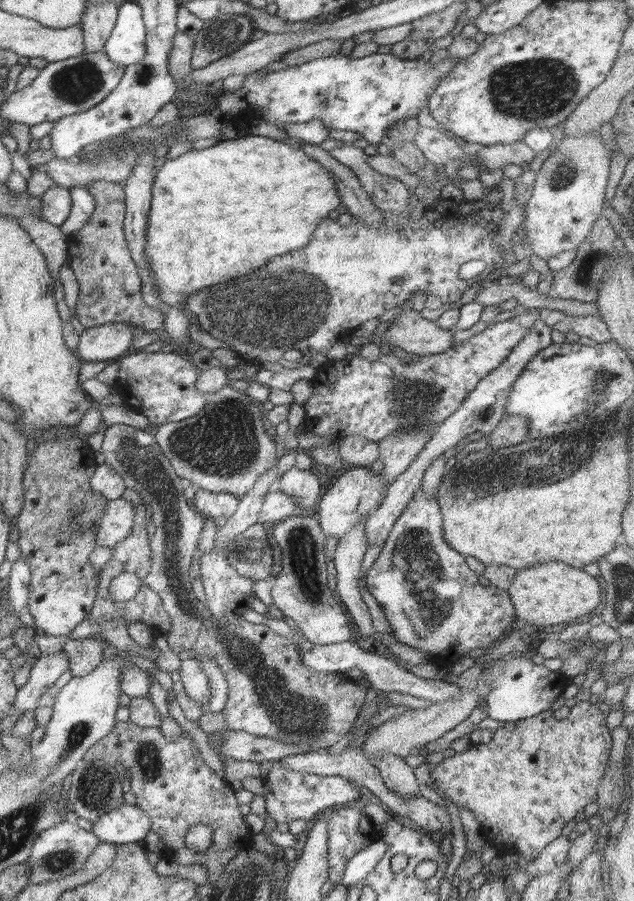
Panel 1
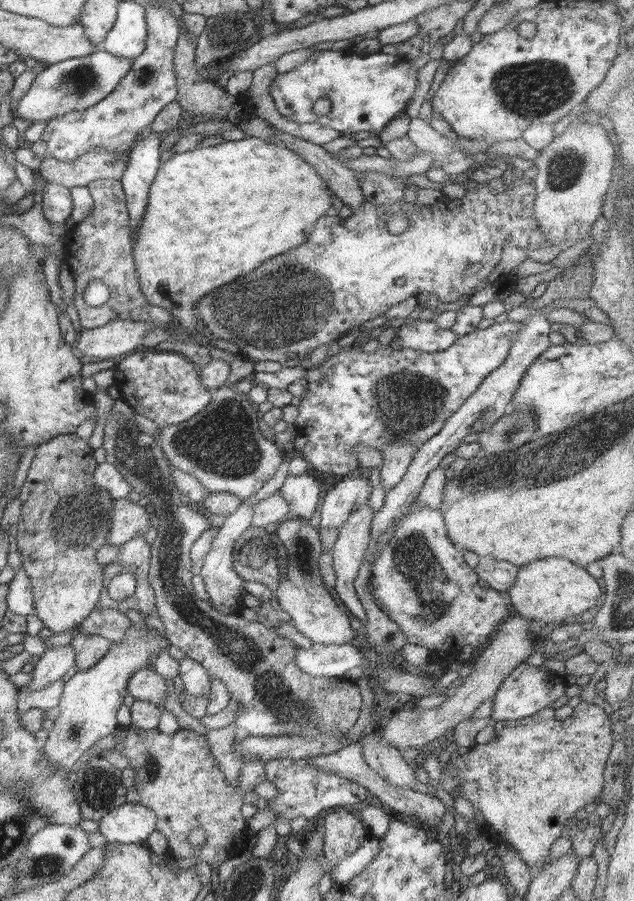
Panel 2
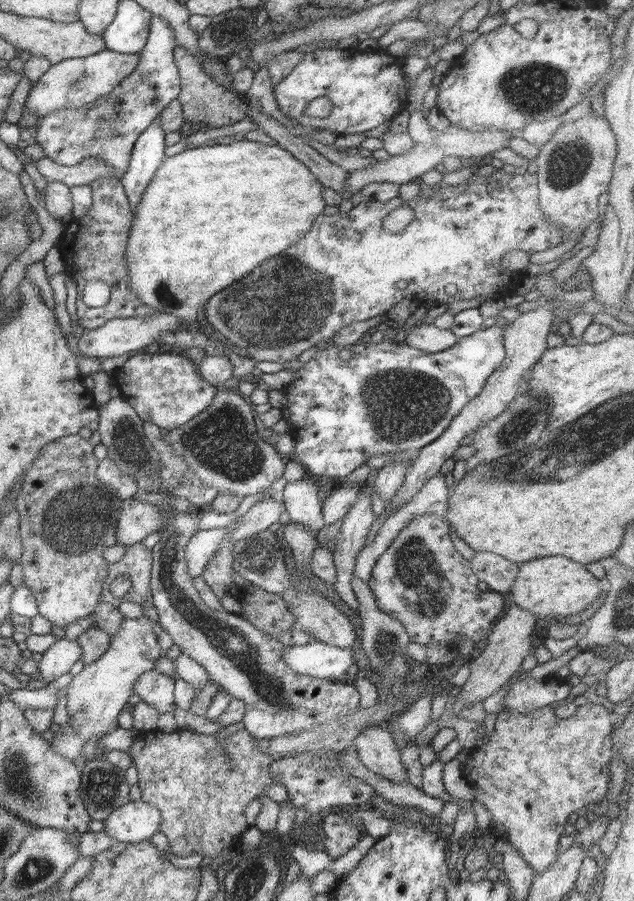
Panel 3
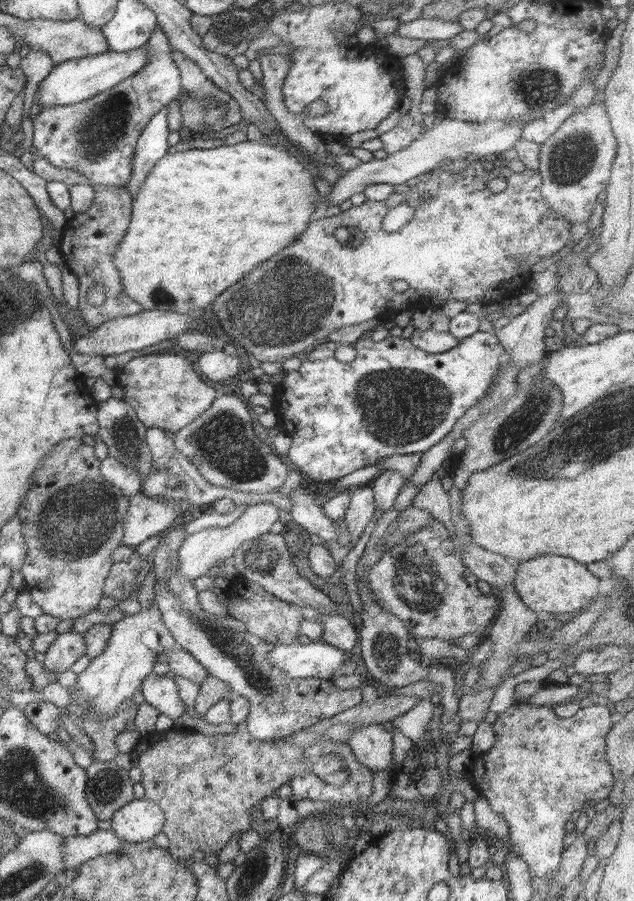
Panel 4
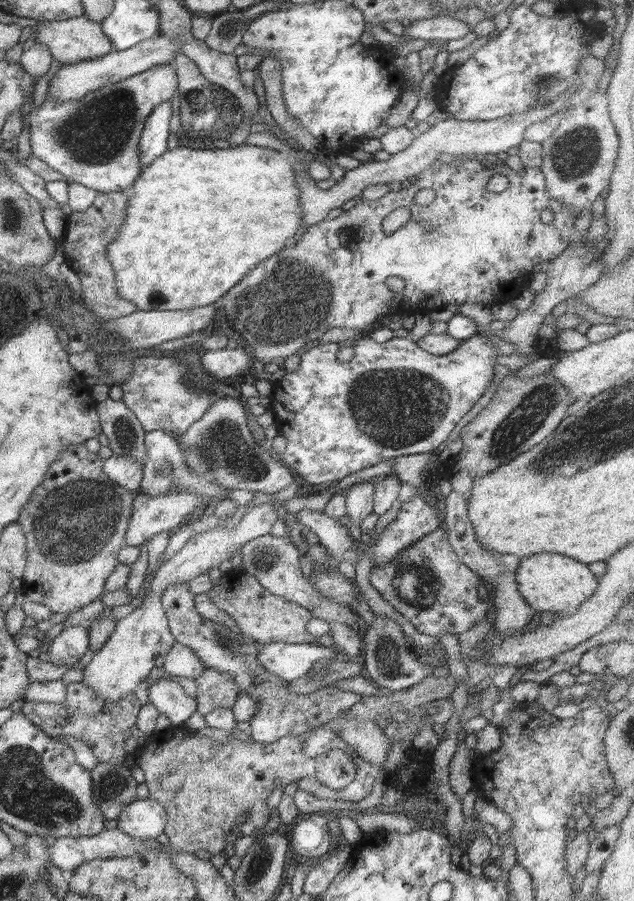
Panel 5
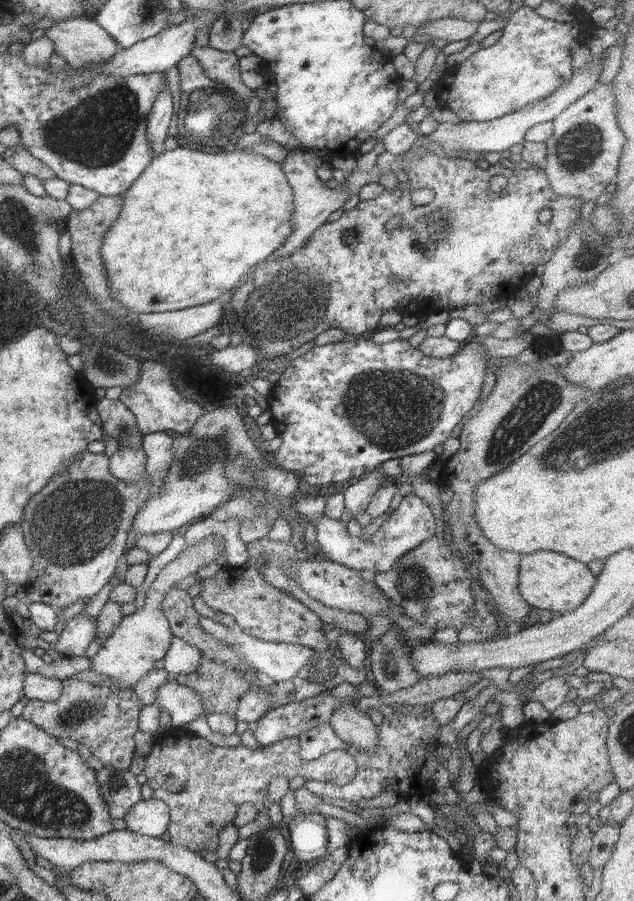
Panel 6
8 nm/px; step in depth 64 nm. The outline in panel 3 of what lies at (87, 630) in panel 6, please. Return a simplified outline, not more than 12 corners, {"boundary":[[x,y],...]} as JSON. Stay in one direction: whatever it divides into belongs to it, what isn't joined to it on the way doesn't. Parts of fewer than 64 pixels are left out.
{"boundary":[[62,637],[37,666],[36,677],[52,682],[80,660],[78,641]]}

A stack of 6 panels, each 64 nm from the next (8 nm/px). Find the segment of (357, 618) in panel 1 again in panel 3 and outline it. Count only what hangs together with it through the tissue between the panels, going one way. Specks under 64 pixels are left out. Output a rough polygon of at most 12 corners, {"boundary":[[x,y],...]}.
{"boundary":[[367,487],[343,518],[333,557],[333,588],[352,610],[356,557],[376,518]]}

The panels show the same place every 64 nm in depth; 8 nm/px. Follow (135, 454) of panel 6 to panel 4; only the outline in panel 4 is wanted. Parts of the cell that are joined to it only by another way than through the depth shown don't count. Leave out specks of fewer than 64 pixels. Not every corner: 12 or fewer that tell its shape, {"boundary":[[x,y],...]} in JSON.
{"boundary":[[108,456],[100,475],[124,497],[140,494],[140,471]]}

